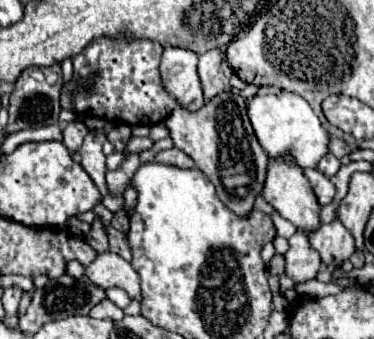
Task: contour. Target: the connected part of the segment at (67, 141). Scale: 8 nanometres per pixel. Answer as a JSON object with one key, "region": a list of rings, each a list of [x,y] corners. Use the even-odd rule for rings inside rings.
{"region":[[[72,121],[72,123],[68,123],[64,127],[64,139],[62,139],[62,143],[68,147],[70,155],[74,155],[80,149],[82,139],[86,137],[86,133],[88,133],[88,127],[82,121]]]}

